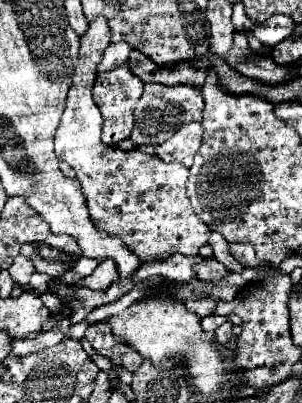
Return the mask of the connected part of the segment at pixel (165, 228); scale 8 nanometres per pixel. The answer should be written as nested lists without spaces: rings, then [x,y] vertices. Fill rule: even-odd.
[[[97,17],[81,37],[79,63],[71,77],[67,109],[55,135],[55,153],[75,169],[95,225],[101,231],[121,237],[123,243],[141,257],[141,261],[155,261],[157,253],[199,255],[199,247],[209,239],[209,229],[197,217],[185,195],[189,169],[177,161],[163,163],[145,151],[105,147],[101,141],[103,117],[91,99],[91,89],[97,77],[95,65],[109,45],[109,35],[107,19]],[[141,193],[143,201],[139,201]]]

